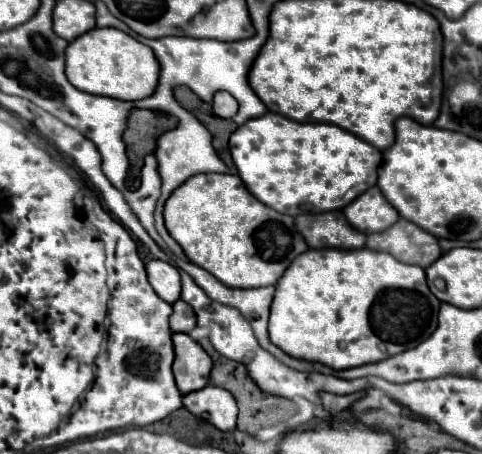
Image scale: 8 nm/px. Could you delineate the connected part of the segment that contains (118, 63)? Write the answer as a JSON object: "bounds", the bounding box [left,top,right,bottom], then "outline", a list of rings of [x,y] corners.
{"bounds":[65,27,159,101],"outline":[[[95,27],[89,33],[77,37],[77,41],[69,43],[65,73],[67,79],[85,93],[107,95],[123,101],[139,101],[155,93],[159,61],[147,45],[139,43],[131,35],[113,27]]]}

